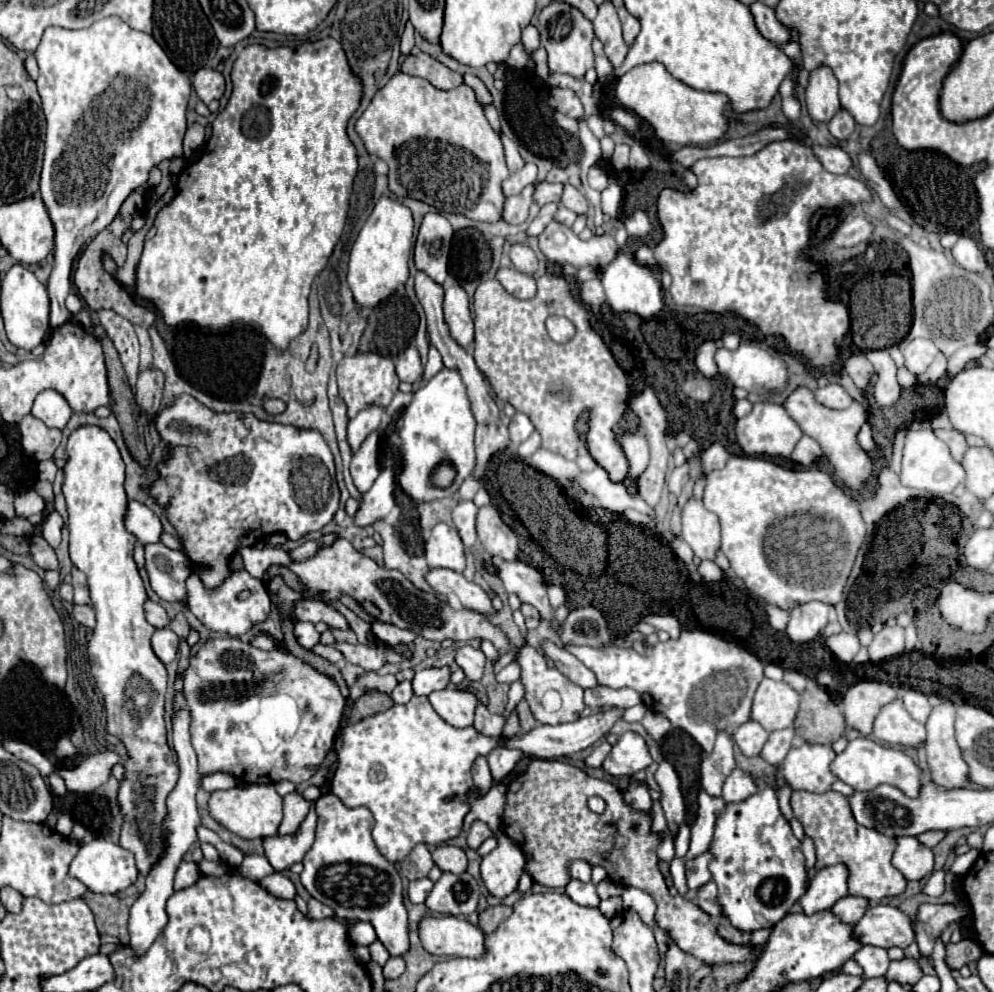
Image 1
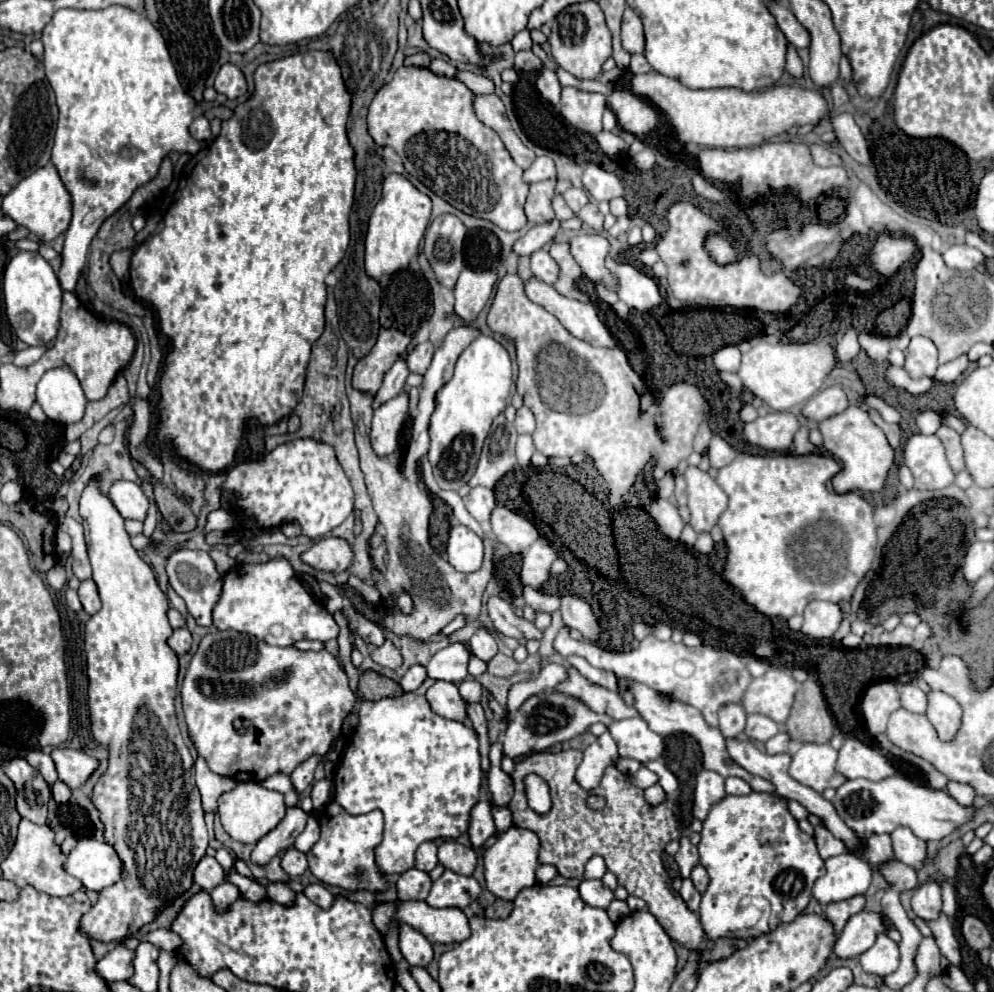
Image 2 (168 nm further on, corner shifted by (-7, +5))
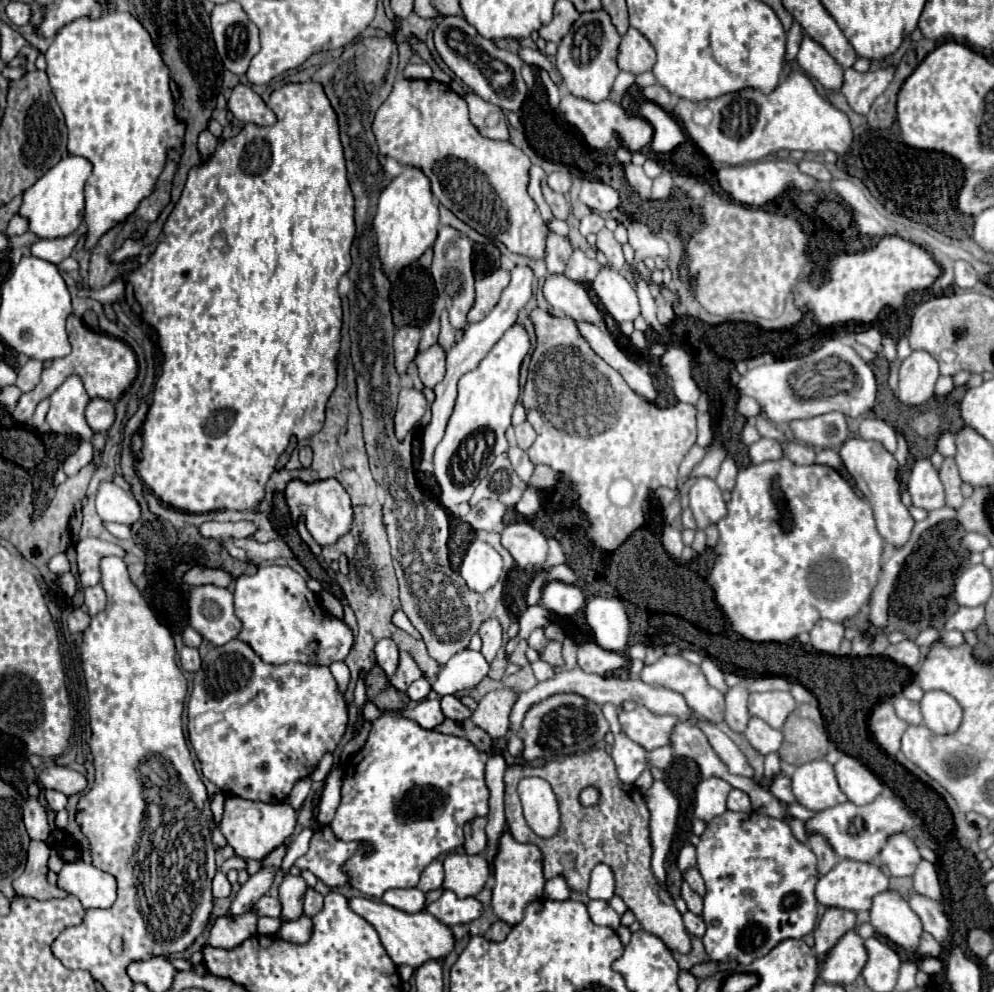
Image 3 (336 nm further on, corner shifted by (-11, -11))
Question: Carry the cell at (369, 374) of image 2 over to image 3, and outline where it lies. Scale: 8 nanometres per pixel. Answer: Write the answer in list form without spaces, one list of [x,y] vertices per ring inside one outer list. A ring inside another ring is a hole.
[[[419,326],[397,328],[393,346],[395,346],[395,368],[397,368],[399,374],[405,374],[409,362],[415,358],[419,338],[421,338],[421,328]]]

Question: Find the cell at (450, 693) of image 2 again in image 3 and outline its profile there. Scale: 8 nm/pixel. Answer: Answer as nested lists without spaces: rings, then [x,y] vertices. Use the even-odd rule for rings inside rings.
[[[427,698],[417,702],[417,706],[413,706],[413,708],[405,708],[401,714],[407,720],[413,720],[421,728],[427,728],[427,730],[435,728],[437,724],[441,724],[445,720],[441,706],[439,706],[439,700],[427,700]]]

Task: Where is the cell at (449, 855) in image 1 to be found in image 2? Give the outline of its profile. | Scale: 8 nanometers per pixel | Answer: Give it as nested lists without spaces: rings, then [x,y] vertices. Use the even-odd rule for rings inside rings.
[[[447,840],[439,846],[439,862],[453,872],[471,876],[477,866],[477,854],[469,846],[463,846],[455,840]]]

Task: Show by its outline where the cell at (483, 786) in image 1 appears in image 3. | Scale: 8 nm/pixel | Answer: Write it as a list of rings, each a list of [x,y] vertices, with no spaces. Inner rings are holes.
[[[445,696],[441,700],[441,712],[445,718],[455,720],[455,722],[463,722],[465,718],[471,716],[471,710],[467,710],[457,696]]]

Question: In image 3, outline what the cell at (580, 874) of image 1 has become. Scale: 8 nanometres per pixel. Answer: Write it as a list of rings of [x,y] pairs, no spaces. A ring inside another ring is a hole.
[[[599,864],[593,872],[591,872],[591,882],[589,882],[589,898],[593,900],[611,900],[613,898],[613,888],[615,888],[615,880],[613,880],[613,872],[609,866]]]

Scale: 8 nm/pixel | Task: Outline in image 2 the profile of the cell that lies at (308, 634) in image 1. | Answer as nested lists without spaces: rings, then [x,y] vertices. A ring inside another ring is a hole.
[[[277,558],[265,564],[237,564],[223,576],[221,596],[213,606],[213,626],[247,632],[275,646],[291,646],[303,638],[325,642],[339,634],[333,616],[305,592],[291,564]]]

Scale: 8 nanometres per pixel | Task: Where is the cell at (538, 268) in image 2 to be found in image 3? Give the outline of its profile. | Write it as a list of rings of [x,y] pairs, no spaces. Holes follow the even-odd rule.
[[[549,276],[545,280],[543,294],[547,302],[553,306],[553,310],[563,312],[577,322],[589,322],[605,328],[603,312],[595,306],[589,292],[581,284],[565,276]]]

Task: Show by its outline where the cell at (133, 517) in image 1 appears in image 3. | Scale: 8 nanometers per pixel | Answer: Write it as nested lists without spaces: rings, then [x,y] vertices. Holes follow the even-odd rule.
[[[113,482],[99,484],[95,504],[97,504],[97,514],[105,522],[119,522],[131,526],[141,516],[139,504],[131,498],[131,494]]]

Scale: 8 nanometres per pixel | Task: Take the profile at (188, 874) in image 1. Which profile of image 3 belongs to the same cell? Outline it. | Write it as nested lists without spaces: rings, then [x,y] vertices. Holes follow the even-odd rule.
[[[217,872],[213,878],[213,896],[215,898],[227,898],[231,894],[231,884],[223,872]]]

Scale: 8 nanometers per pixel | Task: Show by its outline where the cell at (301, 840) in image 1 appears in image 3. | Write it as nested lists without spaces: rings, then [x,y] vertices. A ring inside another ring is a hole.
[[[285,876],[279,886],[281,922],[293,922],[303,916],[303,896],[307,884],[301,876]]]

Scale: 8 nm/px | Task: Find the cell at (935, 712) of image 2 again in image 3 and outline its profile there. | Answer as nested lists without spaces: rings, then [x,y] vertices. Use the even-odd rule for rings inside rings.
[[[925,692],[919,704],[923,712],[923,724],[931,728],[935,734],[951,734],[959,728],[963,710],[957,704],[957,700],[947,692]]]

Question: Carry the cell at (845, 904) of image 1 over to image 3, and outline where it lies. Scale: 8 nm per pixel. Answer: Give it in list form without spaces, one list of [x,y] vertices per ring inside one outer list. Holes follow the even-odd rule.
[[[827,908],[819,926],[815,930],[815,952],[823,962],[825,954],[833,948],[833,944],[849,930],[855,928],[855,914],[841,908]]]

